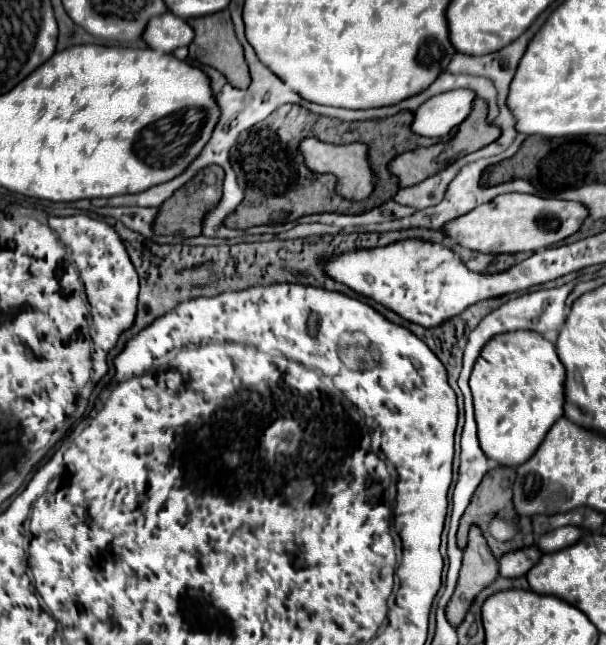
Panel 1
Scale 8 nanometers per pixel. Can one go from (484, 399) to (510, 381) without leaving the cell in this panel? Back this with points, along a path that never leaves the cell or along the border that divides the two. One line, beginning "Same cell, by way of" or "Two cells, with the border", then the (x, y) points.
Same cell, by way of (498, 374)

